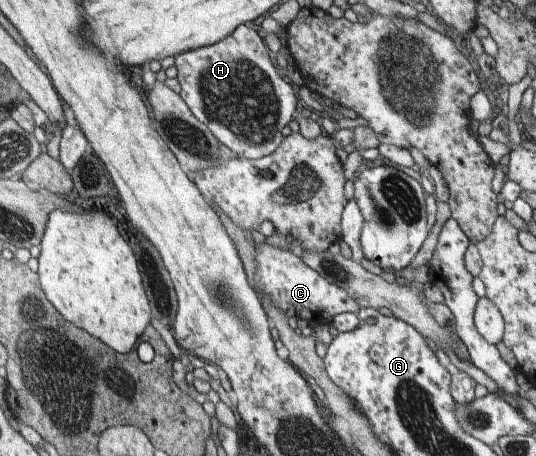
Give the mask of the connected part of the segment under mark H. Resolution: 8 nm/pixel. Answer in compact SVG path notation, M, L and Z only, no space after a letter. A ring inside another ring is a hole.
M247 24L240 25L239 28L235 29L228 37L223 38L223 40L220 40L215 44L178 54L175 57L174 65L178 70L177 79L181 85L181 98L183 98L185 104L187 104L190 111L195 115L195 118L198 118L205 124L218 142L223 143L227 149L229 148L229 150L233 152L233 154L237 153L246 159L257 160L275 152L275 149L283 144L281 142L281 140L283 140L281 130L291 122L291 114L295 112L295 94L291 92L291 84L287 84L287 82L281 78L281 74L277 72L277 68L275 68L275 64L273 64L273 60L271 60L271 56L269 56L269 50L267 50L265 42L261 40L259 32L255 32L253 28L247 28Z

